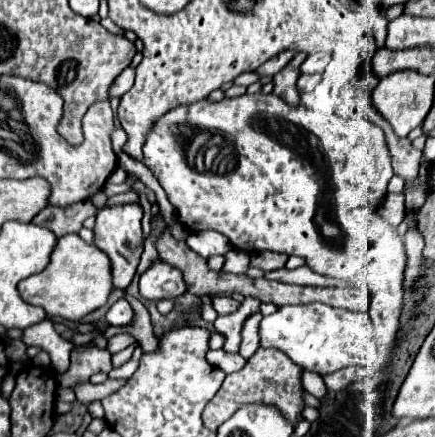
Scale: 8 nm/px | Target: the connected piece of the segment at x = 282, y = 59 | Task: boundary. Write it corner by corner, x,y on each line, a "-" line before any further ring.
293,49
275,55
273,59
269,59
265,65
261,65
261,67
257,69
257,75
275,75
275,73
279,73
295,55
297,55
297,51
293,51

